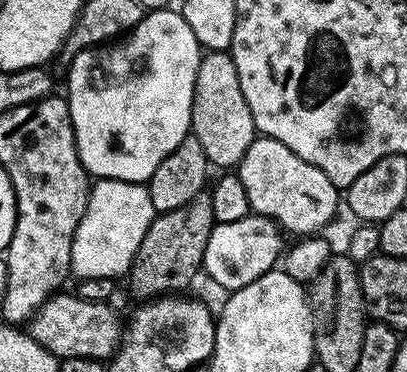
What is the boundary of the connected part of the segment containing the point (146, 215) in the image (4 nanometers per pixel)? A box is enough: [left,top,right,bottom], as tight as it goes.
[71,178,157,280]

